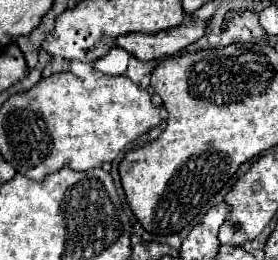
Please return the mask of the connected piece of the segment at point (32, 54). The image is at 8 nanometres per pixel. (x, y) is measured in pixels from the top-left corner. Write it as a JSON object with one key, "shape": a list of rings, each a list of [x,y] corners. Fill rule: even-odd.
{"shape":[[[44,16],[42,18],[42,22],[40,22],[40,26],[32,32],[32,34],[28,34],[28,36],[20,36],[18,40],[16,40],[16,44],[18,44],[18,48],[22,50],[22,54],[24,54],[24,58],[26,58],[26,64],[28,64],[28,68],[34,68],[36,66],[36,62],[38,62],[38,48],[40,48],[40,44],[42,44],[42,40],[50,34],[50,30],[54,28],[54,16]],[[44,18],[52,18],[52,20],[46,20],[44,22]]]}

